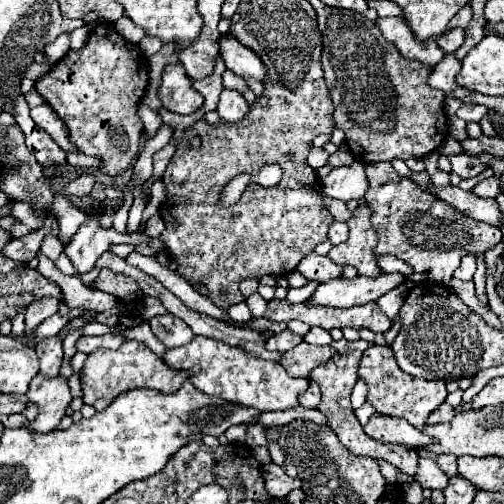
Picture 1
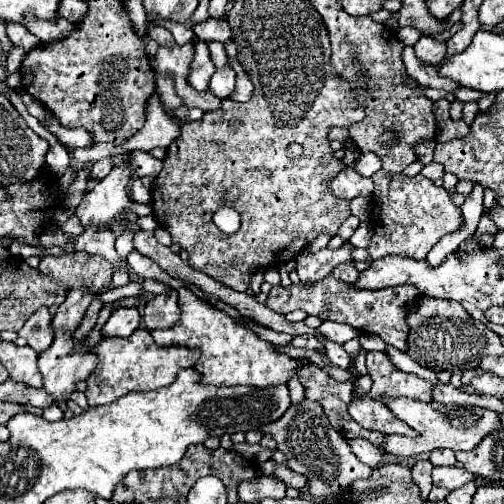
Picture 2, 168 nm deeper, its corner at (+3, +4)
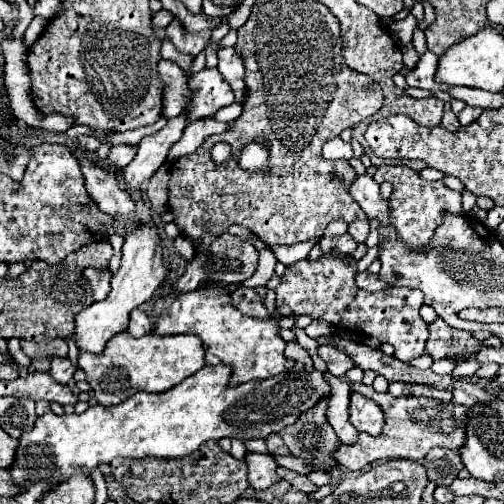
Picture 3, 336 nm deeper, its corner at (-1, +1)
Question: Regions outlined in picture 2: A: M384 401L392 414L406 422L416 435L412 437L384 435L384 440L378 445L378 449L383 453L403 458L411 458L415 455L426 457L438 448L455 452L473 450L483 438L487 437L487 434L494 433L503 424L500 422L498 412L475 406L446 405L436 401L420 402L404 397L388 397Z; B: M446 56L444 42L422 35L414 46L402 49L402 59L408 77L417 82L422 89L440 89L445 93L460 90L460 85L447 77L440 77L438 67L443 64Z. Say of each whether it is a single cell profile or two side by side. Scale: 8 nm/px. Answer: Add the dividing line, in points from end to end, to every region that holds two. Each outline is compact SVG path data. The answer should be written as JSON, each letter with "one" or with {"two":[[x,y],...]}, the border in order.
{"A":"one","B":{"two":[[412,46],[414,54],[419,59],[425,64],[436,68]]}}

